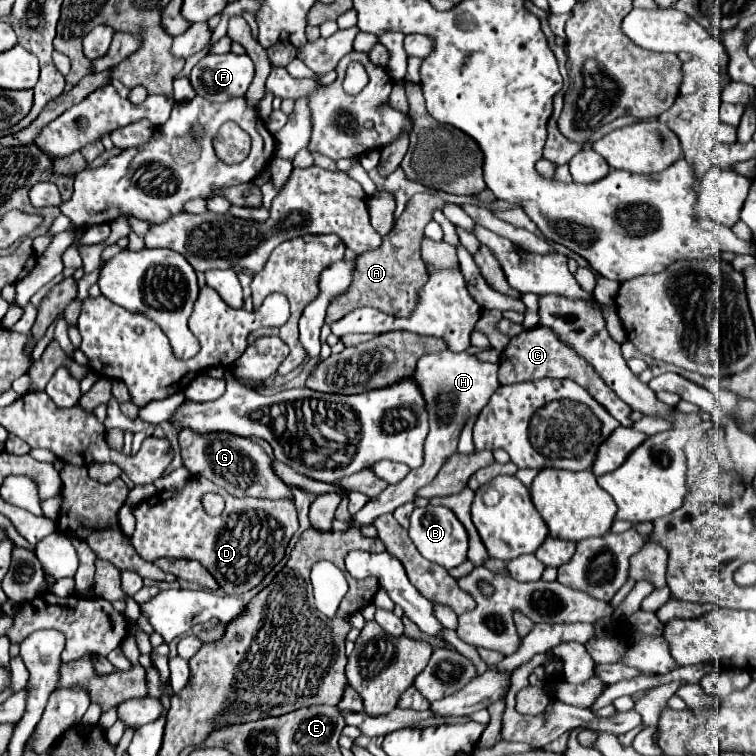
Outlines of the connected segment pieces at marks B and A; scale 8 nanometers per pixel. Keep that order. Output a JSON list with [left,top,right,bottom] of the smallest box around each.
[[409,504,467,570],[325,194,443,324]]

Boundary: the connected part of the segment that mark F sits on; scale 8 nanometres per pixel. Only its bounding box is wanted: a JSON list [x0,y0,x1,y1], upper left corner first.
[191,54,255,102]

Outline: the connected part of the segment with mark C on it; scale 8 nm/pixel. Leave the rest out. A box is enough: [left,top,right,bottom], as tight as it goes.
[499,326,631,426]

